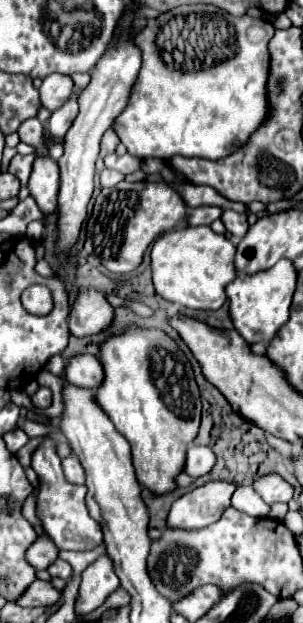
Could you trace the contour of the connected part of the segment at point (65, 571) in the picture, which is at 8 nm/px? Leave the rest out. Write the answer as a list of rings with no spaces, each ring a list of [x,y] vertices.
[[[58,558],[58,560],[48,568],[48,572],[50,572],[50,576],[60,576],[60,578],[70,580],[72,568],[70,568],[70,564],[68,564],[68,562],[64,562],[64,560],[60,560],[60,558]]]

